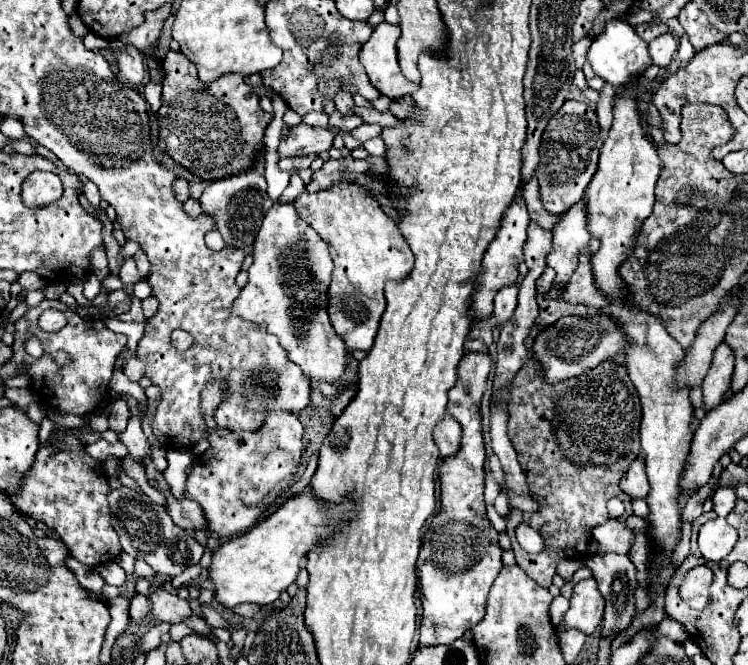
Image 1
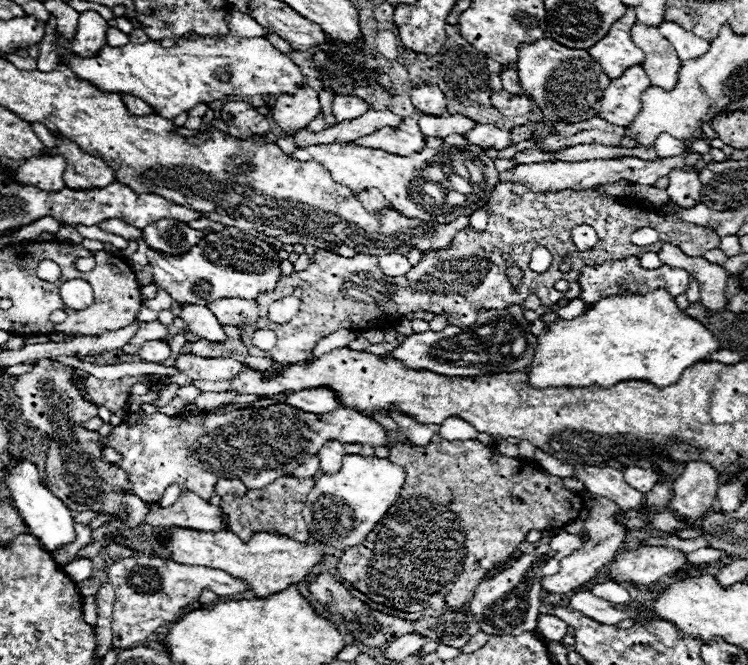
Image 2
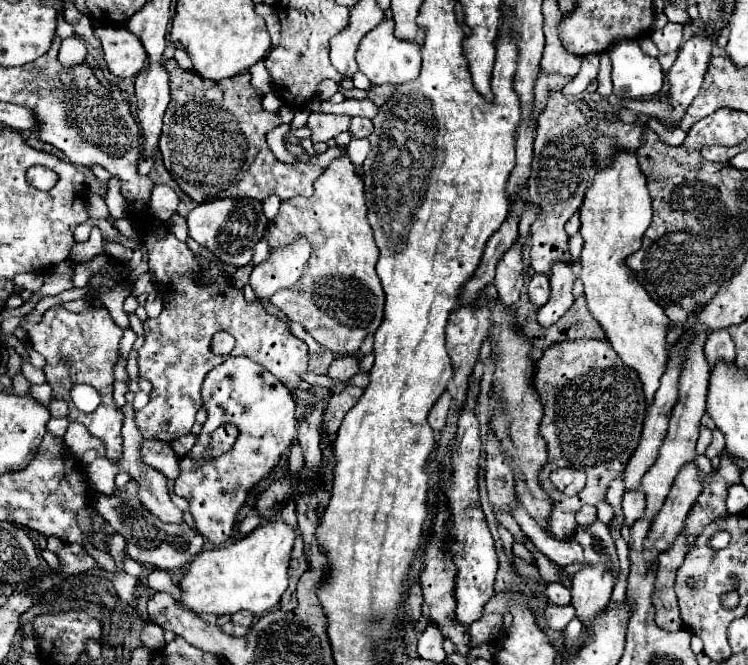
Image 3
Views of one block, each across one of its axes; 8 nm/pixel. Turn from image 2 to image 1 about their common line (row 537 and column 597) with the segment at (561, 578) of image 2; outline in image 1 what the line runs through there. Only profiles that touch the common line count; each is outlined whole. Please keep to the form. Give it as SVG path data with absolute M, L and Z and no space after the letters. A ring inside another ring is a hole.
M594 578L582 580L576 584L574 594L570 598L570 608L564 614L558 630L564 632L568 628L578 628L586 636L590 636L602 622L604 614L604 598L596 586Z

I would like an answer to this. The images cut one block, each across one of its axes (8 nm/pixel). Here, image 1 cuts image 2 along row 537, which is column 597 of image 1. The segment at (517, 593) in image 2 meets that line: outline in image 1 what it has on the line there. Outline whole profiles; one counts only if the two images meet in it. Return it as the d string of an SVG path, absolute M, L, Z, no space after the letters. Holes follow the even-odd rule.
M594 554L592 558L586 560L586 566L592 570L598 588L606 600L606 612L604 612L604 622L602 622L602 638L610 638L612 634L624 632L628 630L634 614L636 614L636 600L634 600L634 592L636 592L636 568L632 566L632 562L626 558L626 554Z

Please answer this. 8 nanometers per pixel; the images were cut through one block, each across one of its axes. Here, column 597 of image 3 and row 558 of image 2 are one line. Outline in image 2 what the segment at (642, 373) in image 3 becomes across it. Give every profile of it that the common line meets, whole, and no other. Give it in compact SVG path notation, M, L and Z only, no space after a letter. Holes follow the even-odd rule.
M172 528L172 538L166 544L166 550L172 560L180 564L198 564L208 568L218 568L230 572L232 576L246 580L252 586L252 592L258 598L270 596L278 590L284 590L290 584L302 582L314 564L322 558L322 548L310 548L286 536L276 536L268 532L254 534L246 544L232 532L200 532L190 528Z

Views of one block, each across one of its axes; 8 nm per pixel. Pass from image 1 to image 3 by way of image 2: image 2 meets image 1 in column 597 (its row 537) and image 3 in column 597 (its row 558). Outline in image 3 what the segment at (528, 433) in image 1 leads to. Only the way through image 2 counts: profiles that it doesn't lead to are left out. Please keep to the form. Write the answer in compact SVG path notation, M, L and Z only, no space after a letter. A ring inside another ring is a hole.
M564 340L552 344L536 362L532 380L544 404L540 434L548 442L550 462L544 466L540 480L554 500L550 514L550 530L560 540L570 540L576 530L576 512L582 504L596 506L606 498L608 484L620 476L638 446L642 422L646 416L646 398L642 382L630 366L618 358L606 340ZM554 468L582 468L588 476L586 488L574 496L558 496L550 482Z

